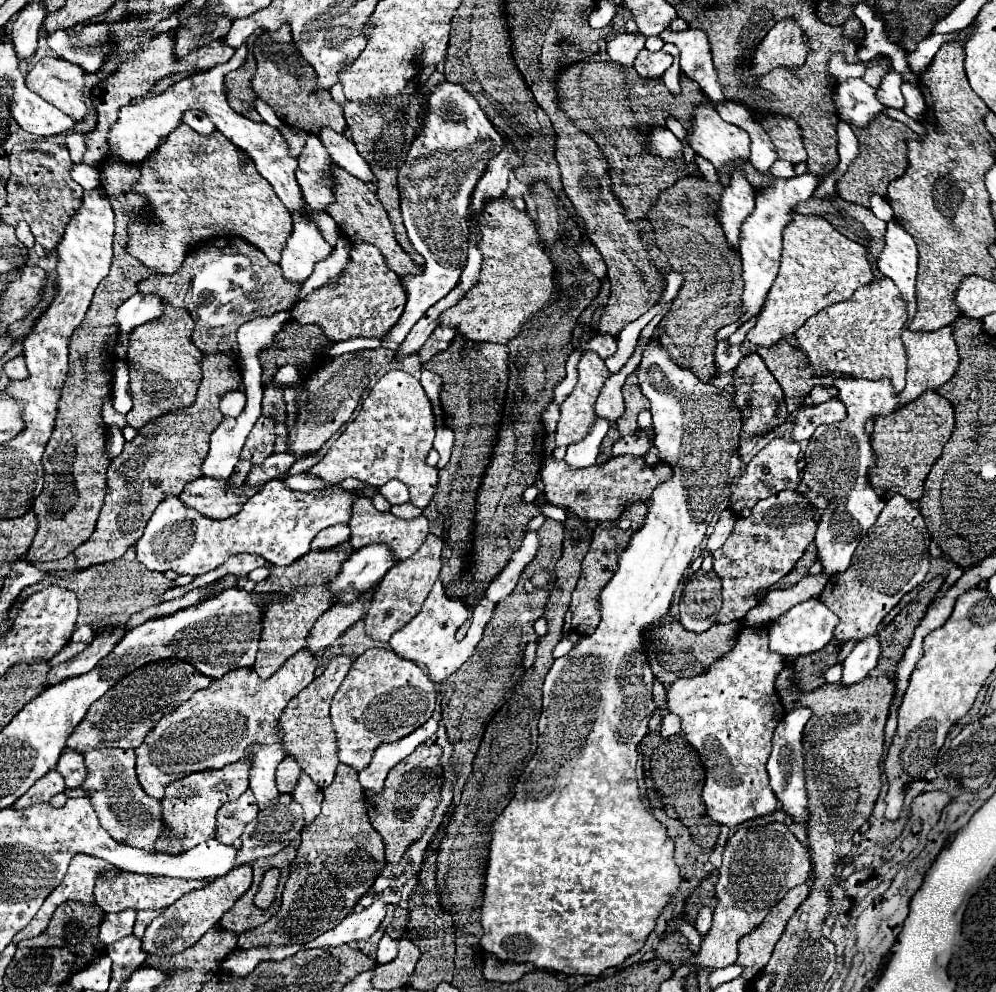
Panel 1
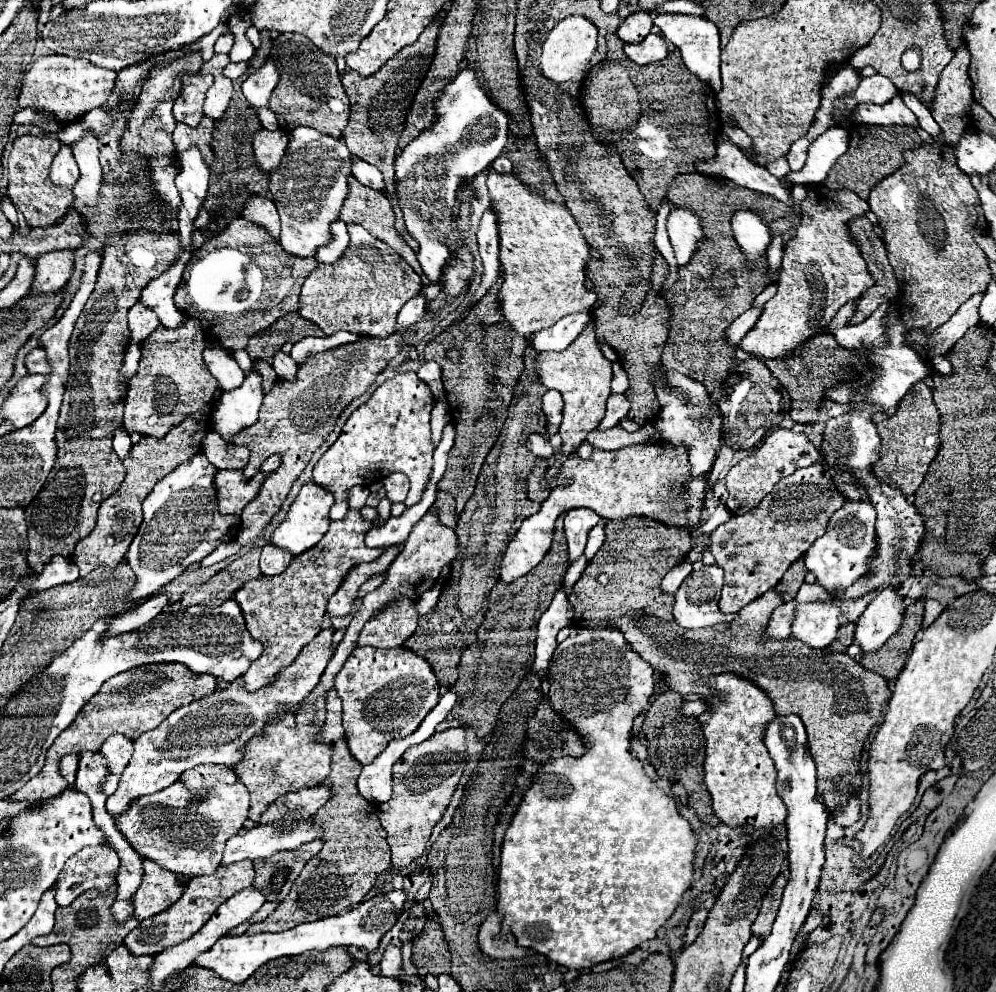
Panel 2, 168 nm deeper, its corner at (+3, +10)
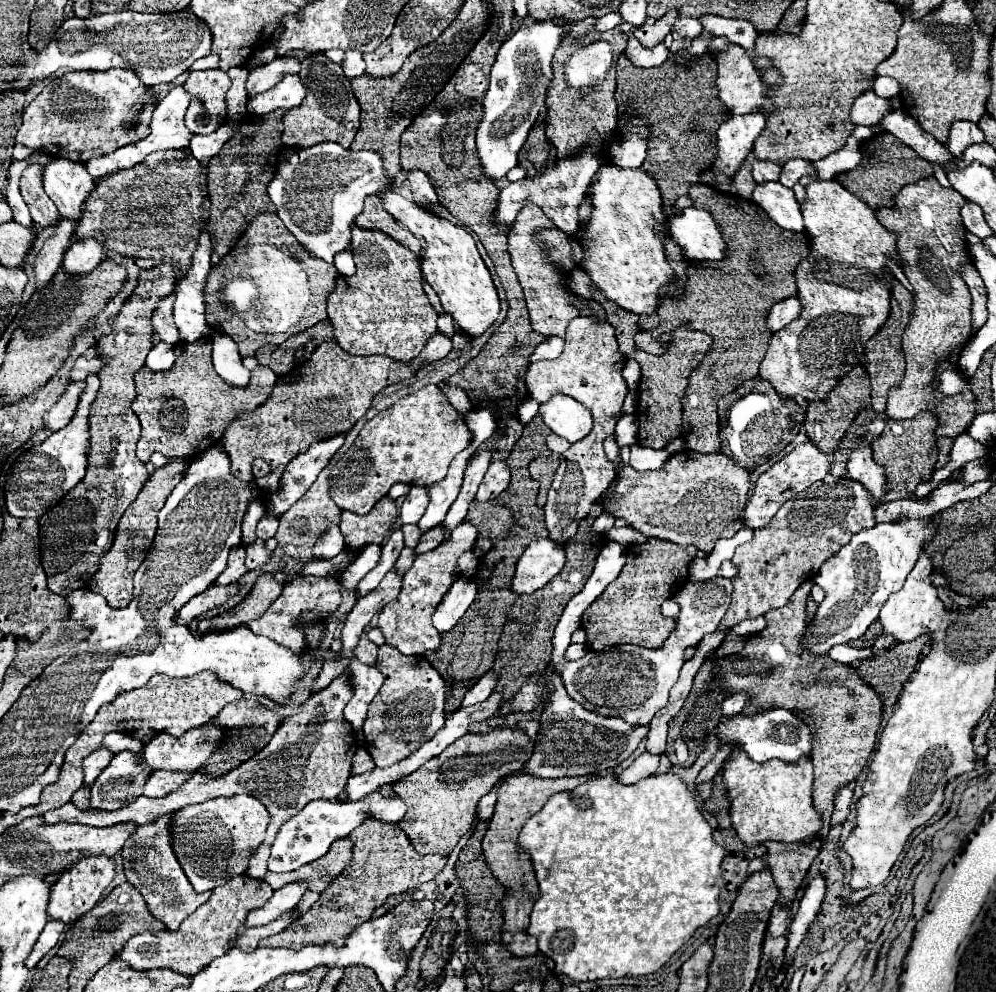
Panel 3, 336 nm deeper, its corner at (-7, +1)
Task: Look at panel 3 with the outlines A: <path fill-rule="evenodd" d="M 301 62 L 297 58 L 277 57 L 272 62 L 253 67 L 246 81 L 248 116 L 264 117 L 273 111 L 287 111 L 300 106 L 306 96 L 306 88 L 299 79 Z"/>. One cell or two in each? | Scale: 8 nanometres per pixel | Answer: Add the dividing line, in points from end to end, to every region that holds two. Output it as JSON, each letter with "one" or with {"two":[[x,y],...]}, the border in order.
{"A":{"two":[[297,75],[287,73],[272,87],[248,97]]}}

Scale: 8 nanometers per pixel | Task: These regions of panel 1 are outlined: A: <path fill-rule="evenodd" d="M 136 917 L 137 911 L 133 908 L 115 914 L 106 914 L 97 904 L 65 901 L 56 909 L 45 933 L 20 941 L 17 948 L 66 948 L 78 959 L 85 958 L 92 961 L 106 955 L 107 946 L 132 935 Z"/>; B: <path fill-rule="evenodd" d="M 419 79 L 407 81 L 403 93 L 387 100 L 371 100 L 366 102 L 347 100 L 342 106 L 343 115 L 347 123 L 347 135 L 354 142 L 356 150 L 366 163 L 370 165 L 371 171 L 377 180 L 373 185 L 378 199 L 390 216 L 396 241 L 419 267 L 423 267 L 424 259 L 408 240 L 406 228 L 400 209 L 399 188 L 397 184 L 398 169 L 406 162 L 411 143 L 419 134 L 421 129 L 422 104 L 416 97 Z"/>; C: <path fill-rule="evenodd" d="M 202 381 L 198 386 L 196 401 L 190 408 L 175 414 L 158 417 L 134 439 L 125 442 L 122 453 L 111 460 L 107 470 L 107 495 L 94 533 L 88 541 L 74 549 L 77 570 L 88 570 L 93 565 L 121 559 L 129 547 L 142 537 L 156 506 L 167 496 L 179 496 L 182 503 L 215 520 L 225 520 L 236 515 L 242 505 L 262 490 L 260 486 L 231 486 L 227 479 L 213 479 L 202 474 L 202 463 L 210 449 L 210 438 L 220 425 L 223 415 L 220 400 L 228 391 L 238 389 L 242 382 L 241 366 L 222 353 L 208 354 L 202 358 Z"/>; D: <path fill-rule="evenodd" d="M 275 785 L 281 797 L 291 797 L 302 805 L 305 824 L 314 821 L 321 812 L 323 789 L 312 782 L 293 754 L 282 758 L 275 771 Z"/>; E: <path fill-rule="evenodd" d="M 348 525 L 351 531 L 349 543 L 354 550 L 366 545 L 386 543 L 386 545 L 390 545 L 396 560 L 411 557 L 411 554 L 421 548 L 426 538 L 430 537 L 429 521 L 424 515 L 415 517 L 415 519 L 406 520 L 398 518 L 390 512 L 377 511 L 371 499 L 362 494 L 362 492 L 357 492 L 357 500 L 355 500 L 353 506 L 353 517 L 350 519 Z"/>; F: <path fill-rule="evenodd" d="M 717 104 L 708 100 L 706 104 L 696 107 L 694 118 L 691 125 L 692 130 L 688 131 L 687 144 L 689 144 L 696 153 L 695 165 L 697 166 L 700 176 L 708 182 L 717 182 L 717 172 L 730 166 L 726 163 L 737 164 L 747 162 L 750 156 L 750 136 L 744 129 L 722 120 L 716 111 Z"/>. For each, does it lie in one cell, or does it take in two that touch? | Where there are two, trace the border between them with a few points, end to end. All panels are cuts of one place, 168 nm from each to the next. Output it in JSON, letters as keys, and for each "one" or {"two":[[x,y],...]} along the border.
{"A":{"two":[[107,914],[102,919],[97,934],[105,947]]},"B":"one","C":{"two":[[202,476],[187,483],[178,495]]},"D":{"two":[[304,774],[298,778],[296,788],[290,796]]},"E":"one","F":{"two":[[697,156],[699,154],[703,156],[717,171]]}}

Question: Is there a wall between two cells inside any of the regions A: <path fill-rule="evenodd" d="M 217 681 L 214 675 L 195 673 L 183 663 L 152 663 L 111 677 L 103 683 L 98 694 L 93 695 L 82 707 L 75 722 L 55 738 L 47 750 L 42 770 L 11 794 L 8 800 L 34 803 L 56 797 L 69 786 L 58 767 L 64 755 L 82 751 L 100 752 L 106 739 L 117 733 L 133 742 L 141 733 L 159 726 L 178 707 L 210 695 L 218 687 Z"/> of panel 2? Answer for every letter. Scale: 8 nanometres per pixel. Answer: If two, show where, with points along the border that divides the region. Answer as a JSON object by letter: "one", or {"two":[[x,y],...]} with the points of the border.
{"A":"one"}

